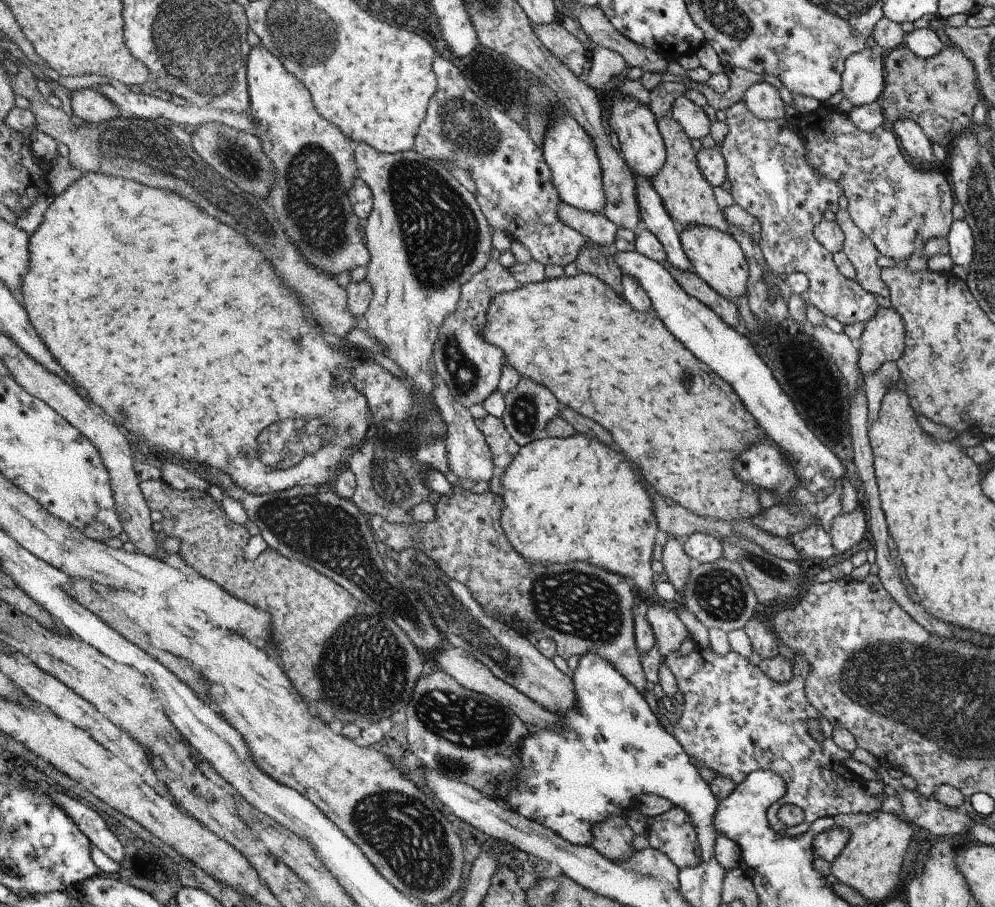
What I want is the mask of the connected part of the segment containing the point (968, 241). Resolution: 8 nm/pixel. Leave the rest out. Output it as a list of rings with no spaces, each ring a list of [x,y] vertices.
[[[954,220],[948,234],[949,252],[954,265],[967,266],[974,259],[976,242],[965,220]]]

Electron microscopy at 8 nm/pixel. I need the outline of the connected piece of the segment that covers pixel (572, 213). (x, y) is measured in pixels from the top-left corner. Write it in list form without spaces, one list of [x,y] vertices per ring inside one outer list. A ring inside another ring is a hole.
[[[562,201],[557,208],[557,216],[564,225],[576,230],[588,242],[601,247],[612,247],[616,232],[619,230],[616,224],[602,213],[582,211]]]

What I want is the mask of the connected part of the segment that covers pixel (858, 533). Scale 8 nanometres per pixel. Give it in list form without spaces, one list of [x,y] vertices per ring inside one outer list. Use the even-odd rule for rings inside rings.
[[[862,507],[856,508],[852,513],[836,516],[829,533],[835,553],[845,553],[847,549],[856,545],[863,538],[866,530]]]

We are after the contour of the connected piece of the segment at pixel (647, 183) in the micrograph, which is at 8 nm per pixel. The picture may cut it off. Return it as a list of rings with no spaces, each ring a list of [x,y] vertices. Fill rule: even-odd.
[[[634,174],[635,196],[641,215],[643,228],[652,232],[666,252],[666,262],[678,272],[694,272],[692,262],[682,249],[679,228],[668,215],[658,192],[654,189],[653,180]]]

